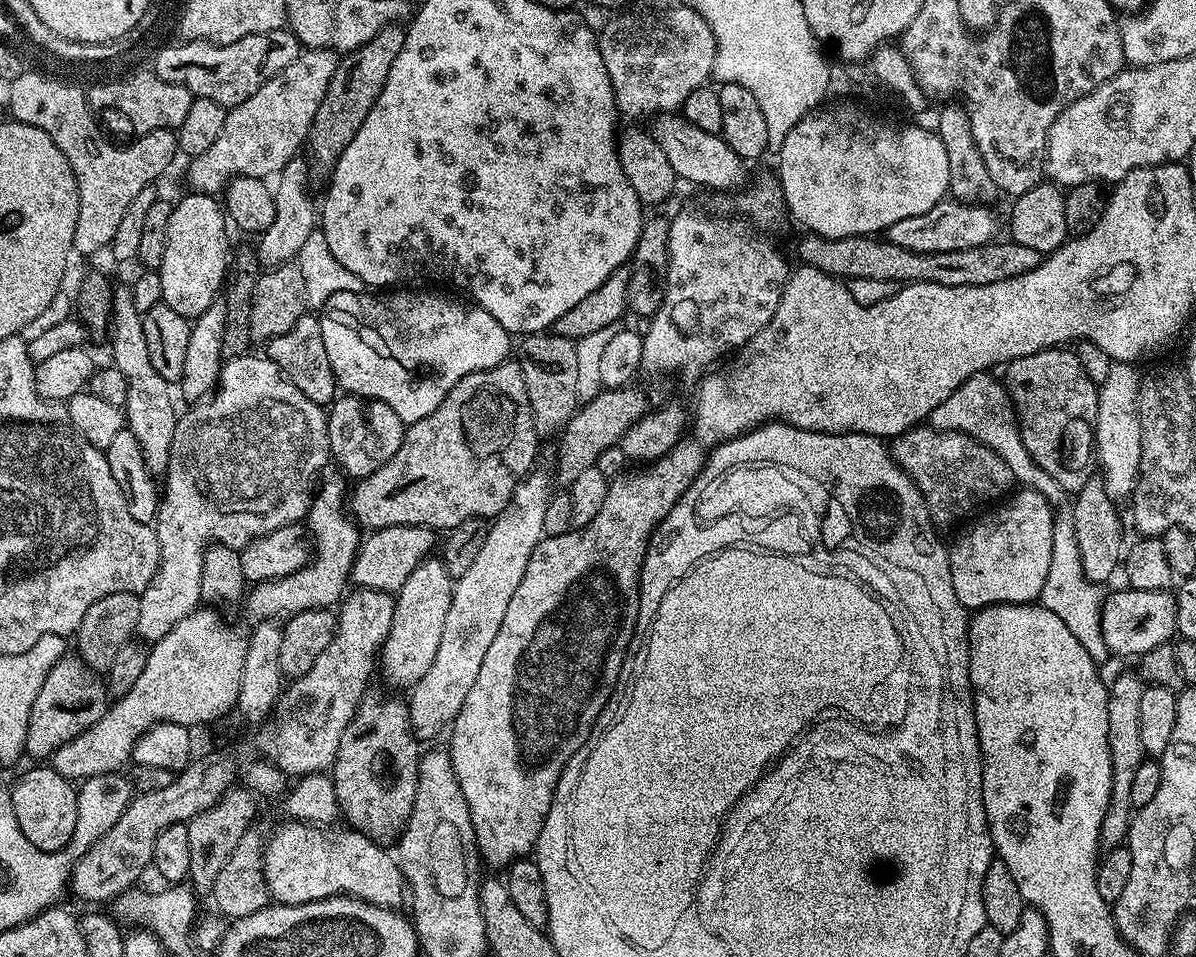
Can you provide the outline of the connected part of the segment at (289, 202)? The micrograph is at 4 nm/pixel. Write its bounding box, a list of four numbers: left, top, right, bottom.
[255,158,318,269]

